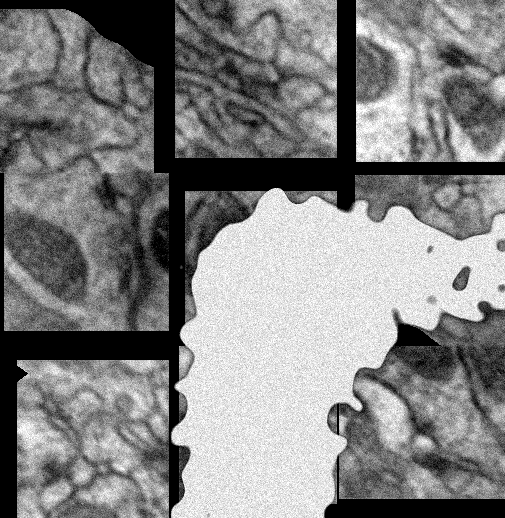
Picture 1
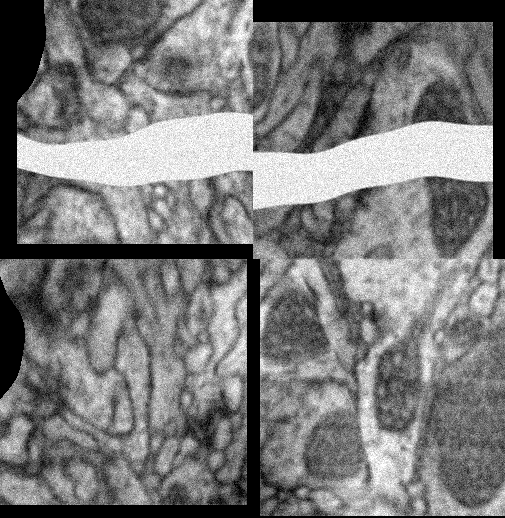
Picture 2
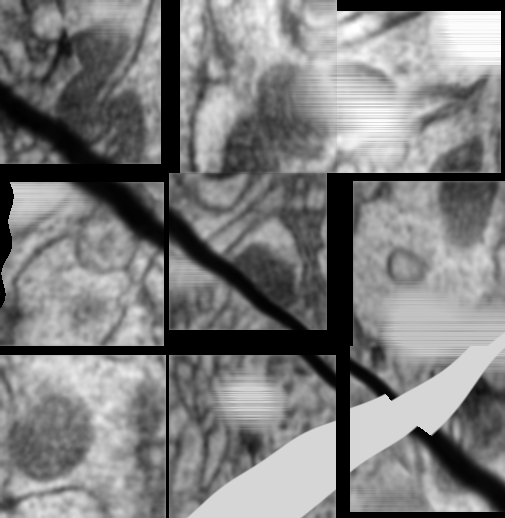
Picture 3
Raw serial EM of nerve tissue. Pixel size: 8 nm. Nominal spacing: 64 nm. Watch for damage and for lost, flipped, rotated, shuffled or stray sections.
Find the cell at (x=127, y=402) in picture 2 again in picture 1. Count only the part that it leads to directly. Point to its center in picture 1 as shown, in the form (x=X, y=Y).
(x=212, y=6)

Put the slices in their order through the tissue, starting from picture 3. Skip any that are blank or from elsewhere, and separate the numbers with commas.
3, 1, 2

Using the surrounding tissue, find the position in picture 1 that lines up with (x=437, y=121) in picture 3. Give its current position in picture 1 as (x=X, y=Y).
(x=119, y=281)

